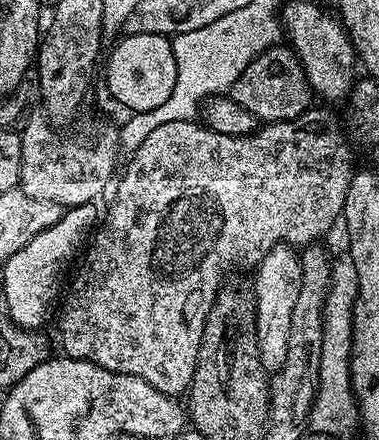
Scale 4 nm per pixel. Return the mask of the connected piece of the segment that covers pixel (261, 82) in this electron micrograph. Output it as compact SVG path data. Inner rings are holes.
M275 47L265 49L258 58L236 79L232 96L244 111L258 118L259 122L291 121L303 116L311 104L312 90L306 82L306 72L298 61L293 49L289 47ZM283 48L283 49L282 49ZM307 104L307 105L306 105Z

